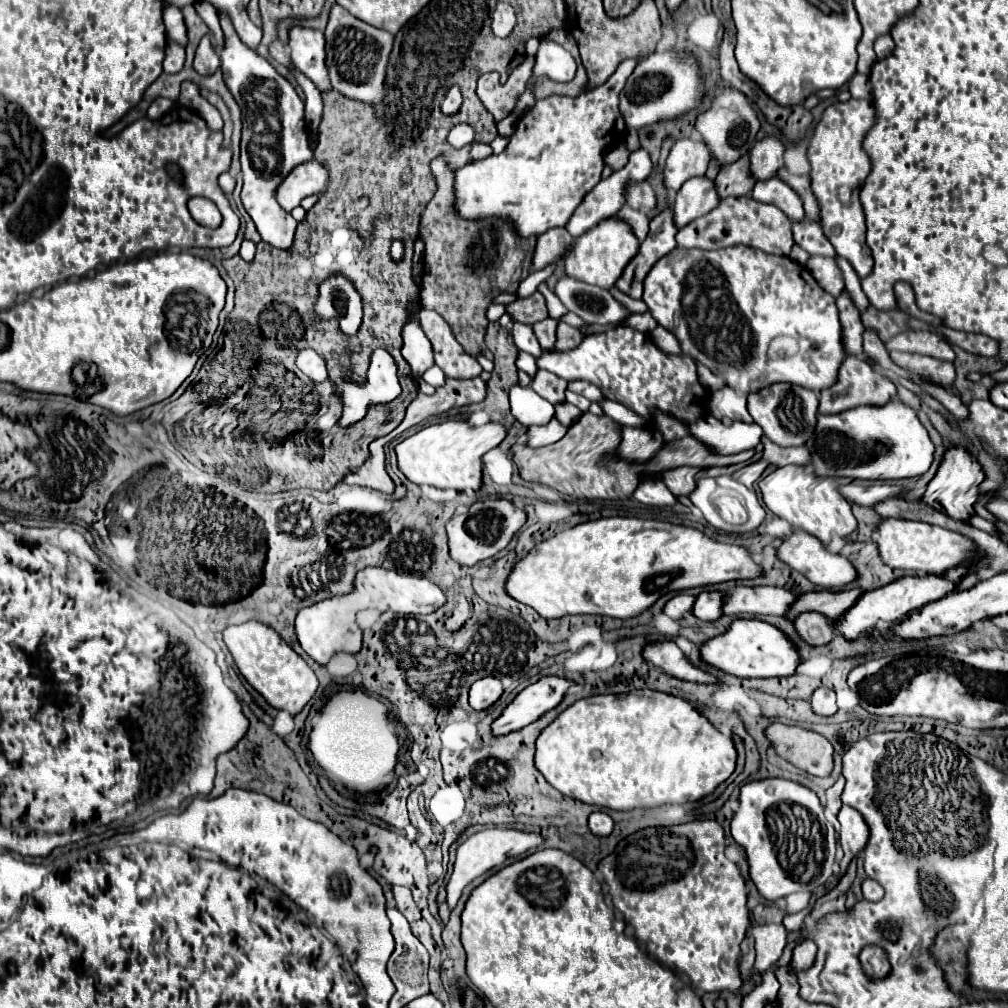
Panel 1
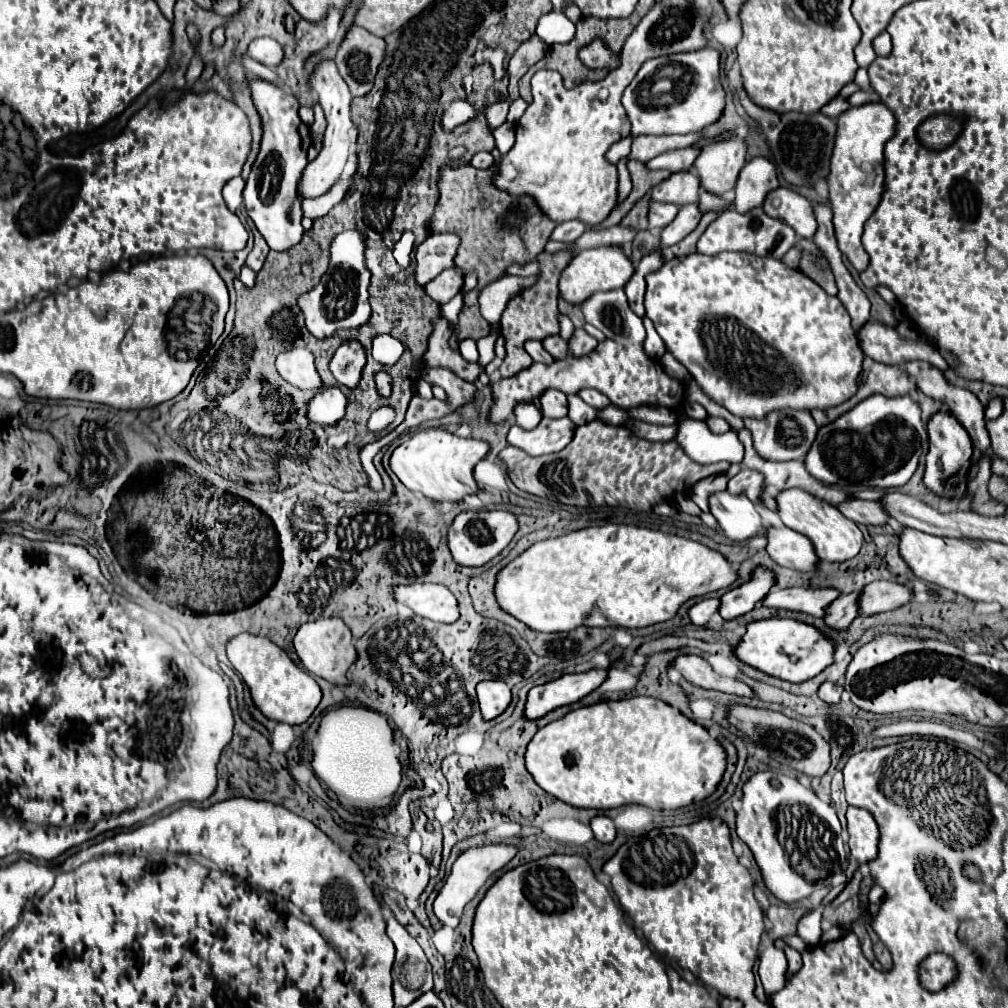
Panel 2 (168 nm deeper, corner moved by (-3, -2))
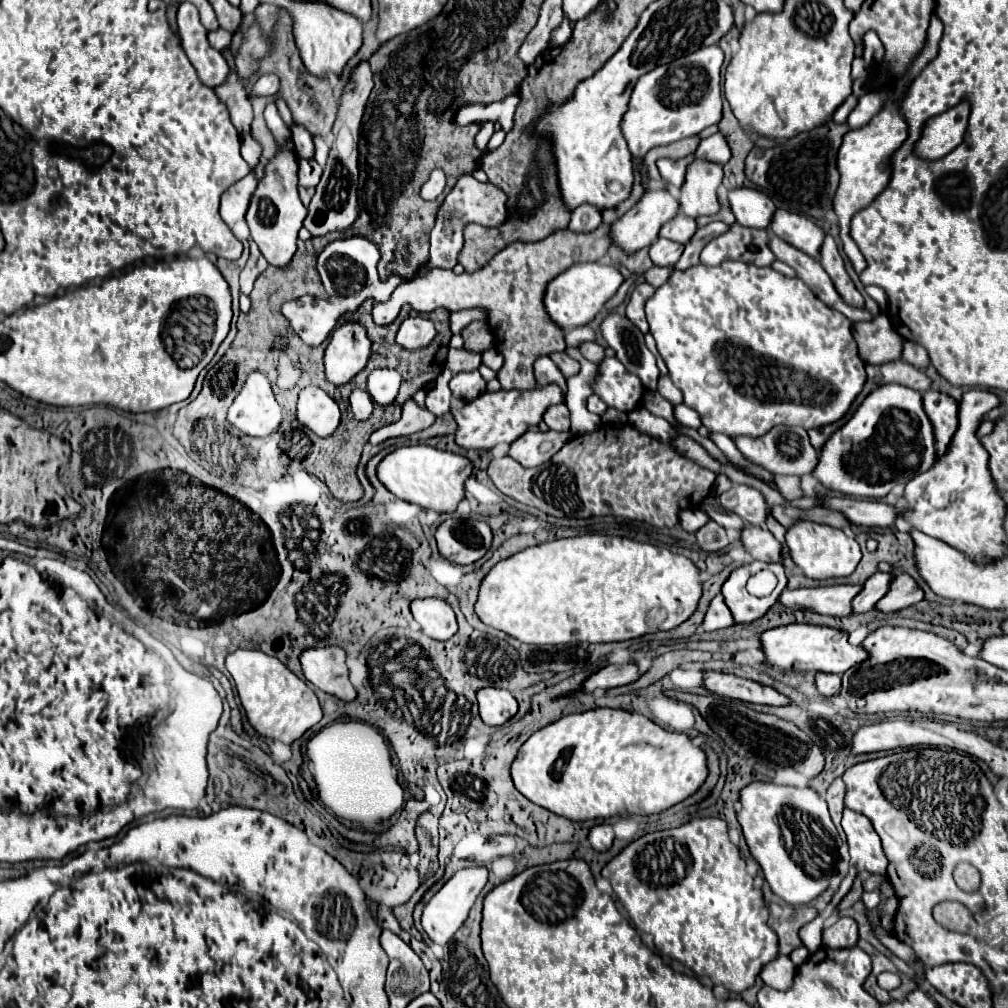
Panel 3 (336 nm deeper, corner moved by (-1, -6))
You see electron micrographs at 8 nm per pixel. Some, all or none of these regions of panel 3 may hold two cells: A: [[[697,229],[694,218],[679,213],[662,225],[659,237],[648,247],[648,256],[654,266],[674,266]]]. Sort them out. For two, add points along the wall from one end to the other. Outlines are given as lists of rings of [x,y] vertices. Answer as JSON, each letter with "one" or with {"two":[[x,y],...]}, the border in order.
{"A":{"two":[[659,237],[662,236],[672,241],[677,241],[683,247]]}}

